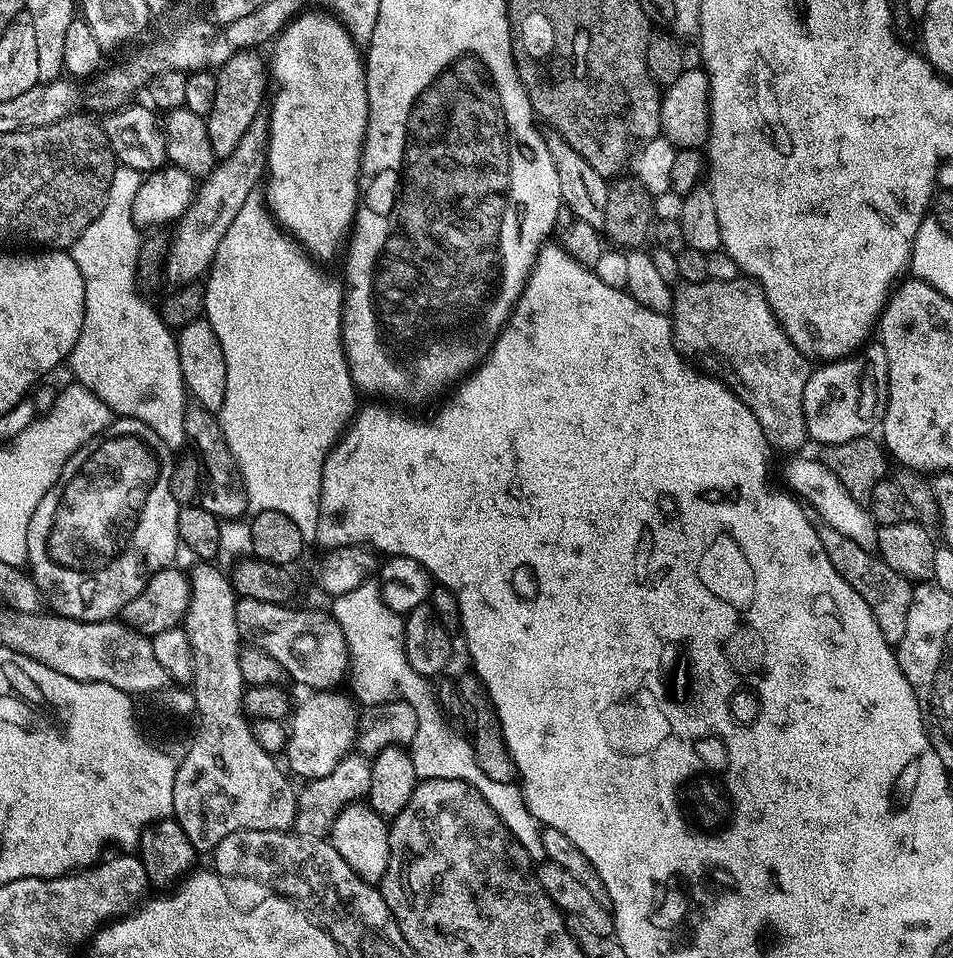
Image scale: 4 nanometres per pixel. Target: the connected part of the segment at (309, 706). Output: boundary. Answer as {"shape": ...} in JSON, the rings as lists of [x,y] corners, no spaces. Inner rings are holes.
{"shape":[[[336,688],[316,690],[309,693],[297,708],[295,705],[284,753],[285,759],[288,759],[287,767],[293,775],[296,773],[304,780],[326,777],[355,747],[360,712],[355,699],[340,691]]]}

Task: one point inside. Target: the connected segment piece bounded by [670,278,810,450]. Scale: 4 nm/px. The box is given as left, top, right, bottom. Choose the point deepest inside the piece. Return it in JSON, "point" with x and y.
{"point":[727,325]}

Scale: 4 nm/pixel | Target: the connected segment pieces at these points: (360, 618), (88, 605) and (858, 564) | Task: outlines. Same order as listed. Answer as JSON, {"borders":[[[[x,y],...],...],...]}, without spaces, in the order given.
{"borders":[[[[387,599],[380,604],[337,604],[332,600],[330,611],[338,626],[342,626],[342,634],[346,638],[353,688],[351,691],[355,699],[364,706],[385,704],[398,699],[414,706],[414,714],[418,714],[418,730],[412,739],[410,751],[417,777],[420,780],[450,778],[475,784],[491,799],[492,807],[499,810],[505,826],[522,846],[522,850],[526,850],[526,854],[532,857],[533,861],[543,861],[545,854],[540,837],[542,825],[528,809],[517,785],[499,784],[482,774],[482,770],[476,765],[476,755],[469,737],[459,736],[448,725],[448,720],[428,685],[431,684],[429,677],[419,673],[408,661],[408,654],[404,649],[404,616],[394,611]]],[[[127,418],[113,419],[107,434],[86,442],[68,459],[58,482],[38,502],[28,531],[26,564],[55,615],[86,622],[119,617],[126,602],[138,596],[150,577],[175,561],[176,547],[182,541],[178,534],[180,504],[170,490],[173,463],[173,453],[150,426]]],[[[820,522],[816,524],[816,533],[822,542],[822,550],[826,550],[826,558],[830,558],[832,568],[838,570],[842,578],[846,578],[849,589],[864,601],[865,608],[870,610],[872,623],[878,626],[880,638],[893,646],[902,642],[902,634],[906,634],[906,614],[910,614],[913,585],[902,574],[890,570],[879,555],[858,546],[846,534],[838,534],[834,526]]]]}

